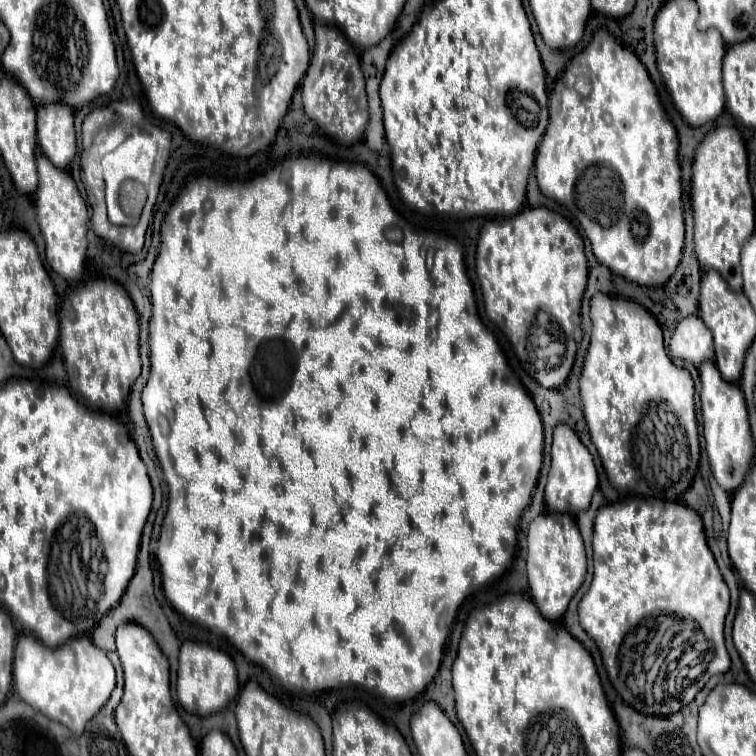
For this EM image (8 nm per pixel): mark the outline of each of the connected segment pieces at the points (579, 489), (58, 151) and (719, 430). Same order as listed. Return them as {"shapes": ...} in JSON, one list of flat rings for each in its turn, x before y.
{"shapes":[[[558,424,554,428,554,442,552,442,552,468,548,472,548,482,544,488,544,502,548,512,566,512,570,516,586,512,596,488,598,488,598,474,590,452,570,426]],[[42,106,38,110,38,146,58,170,66,170,76,154,74,116,68,106]],[[704,362,700,366,700,380,702,380,700,402,702,402,702,420,704,420,704,440,706,440,710,470,716,482,728,494,732,494,744,482,754,458,754,440,750,438,746,402,738,386,730,386,728,382,722,382,722,378,718,378,718,370,714,370,714,362]]]}

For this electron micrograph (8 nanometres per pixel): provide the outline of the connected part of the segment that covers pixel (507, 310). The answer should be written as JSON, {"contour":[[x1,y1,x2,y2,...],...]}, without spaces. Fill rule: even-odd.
{"contour":[[544,206,524,208,512,218,490,220,478,238,476,274,482,286,486,314,508,336,522,368,542,388,558,390,572,370,578,344,584,336,580,328,580,306,588,280,588,264,584,240,578,230,564,216]]}

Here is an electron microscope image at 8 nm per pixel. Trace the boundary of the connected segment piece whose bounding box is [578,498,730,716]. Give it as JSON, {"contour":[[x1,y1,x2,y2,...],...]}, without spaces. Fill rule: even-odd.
{"contour":[[630,498,630,500,602,506,598,510,594,520,594,578,588,592,578,604,578,620,580,620,580,626,586,630,586,634,596,642,602,654,602,662,606,666,608,678,628,706,650,716,670,716,686,708,694,700,694,694,704,688,710,676,724,674,730,668,730,656,724,644,724,618,728,614,728,606,730,606,728,586,722,580,716,560,706,544,702,520,692,508,678,502,668,502,668,500],[654,614,673,614,680,620,695,623,704,632,712,648,712,660,708,662,706,670,698,674,698,678,694,678,690,686,686,688,682,686,682,694,678,694,678,698,634,698,634,694,630,694,630,690,622,686,622,678,618,678,618,650,622,650,622,642,626,642,626,634,630,634,634,626,640,626,646,618]]}

